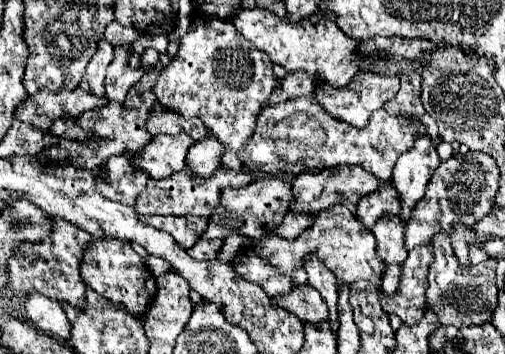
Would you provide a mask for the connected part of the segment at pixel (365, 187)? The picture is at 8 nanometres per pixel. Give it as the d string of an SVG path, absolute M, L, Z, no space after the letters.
M345 164L345 166L333 166L323 168L321 172L301 172L293 180L293 194L295 204L291 206L291 212L321 212L335 204L345 204L353 214L357 212L357 202L379 188L379 180L373 178L364 168L357 165Z

